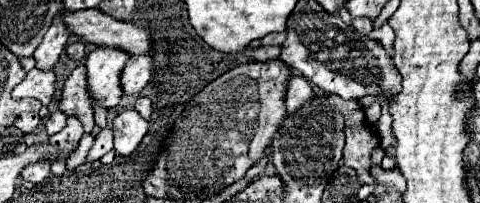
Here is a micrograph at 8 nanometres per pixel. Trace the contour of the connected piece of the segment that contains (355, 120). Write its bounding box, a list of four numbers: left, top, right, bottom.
[327,96,379,184]

